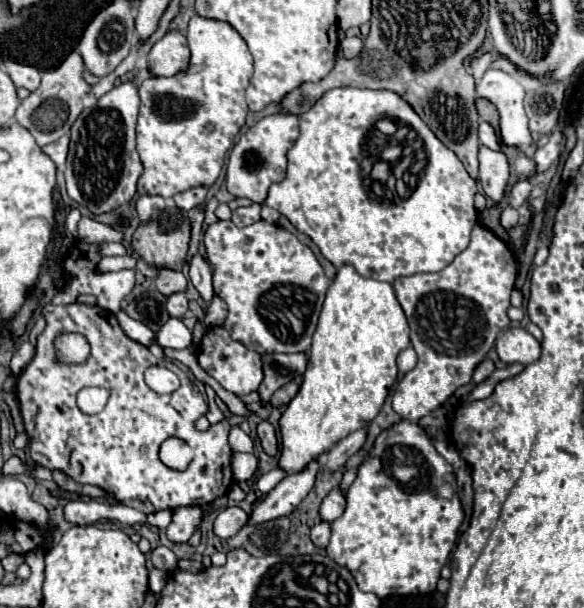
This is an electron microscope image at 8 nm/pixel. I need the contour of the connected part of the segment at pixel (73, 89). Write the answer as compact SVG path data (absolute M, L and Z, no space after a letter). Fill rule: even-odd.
M74 50L58 68L46 70L42 74L42 82L38 86L38 90L34 90L28 98L22 100L22 104L16 110L16 120L30 130L30 134L36 138L38 146L46 146L54 140L58 140L60 136L70 132L70 126L74 124L74 120L80 116L80 112L84 110L84 96L92 90L92 86L84 80L84 62L82 56Z

